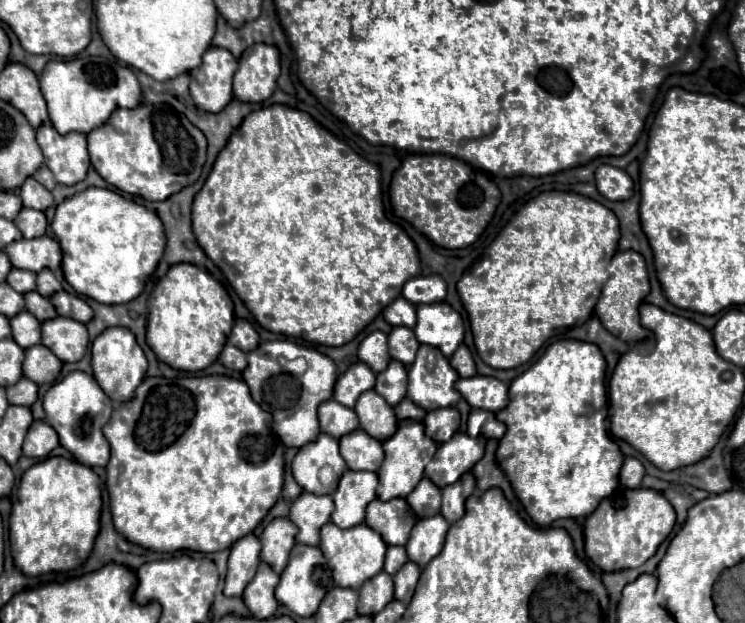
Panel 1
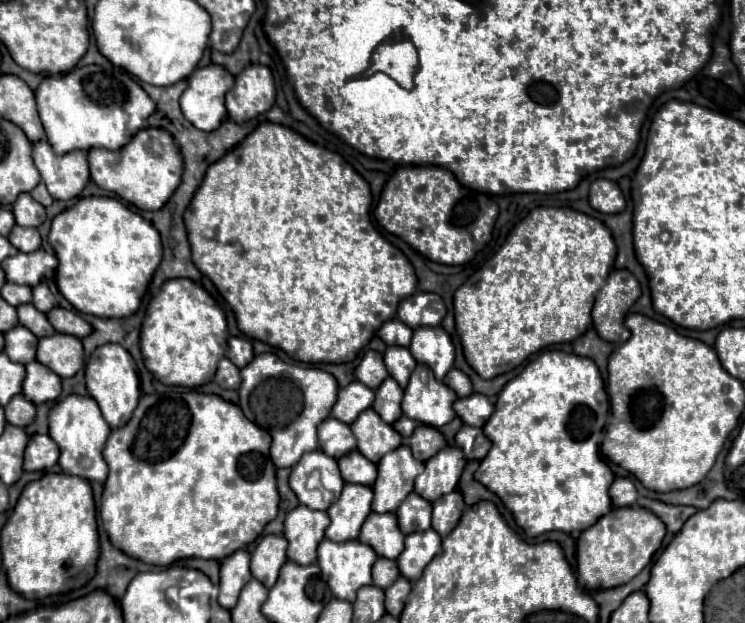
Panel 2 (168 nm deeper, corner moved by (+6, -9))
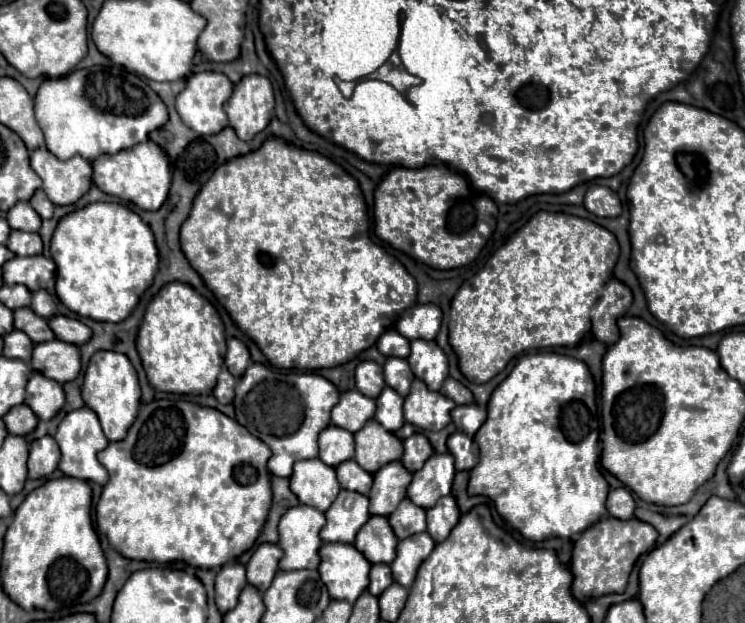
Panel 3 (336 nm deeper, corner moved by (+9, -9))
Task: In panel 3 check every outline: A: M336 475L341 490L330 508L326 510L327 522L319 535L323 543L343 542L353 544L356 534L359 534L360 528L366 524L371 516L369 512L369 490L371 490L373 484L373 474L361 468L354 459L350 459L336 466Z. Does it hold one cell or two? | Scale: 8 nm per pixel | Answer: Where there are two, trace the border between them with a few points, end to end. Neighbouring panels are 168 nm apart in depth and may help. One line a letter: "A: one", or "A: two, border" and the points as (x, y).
A: two, border (341, 489), (350, 489), (368, 496)

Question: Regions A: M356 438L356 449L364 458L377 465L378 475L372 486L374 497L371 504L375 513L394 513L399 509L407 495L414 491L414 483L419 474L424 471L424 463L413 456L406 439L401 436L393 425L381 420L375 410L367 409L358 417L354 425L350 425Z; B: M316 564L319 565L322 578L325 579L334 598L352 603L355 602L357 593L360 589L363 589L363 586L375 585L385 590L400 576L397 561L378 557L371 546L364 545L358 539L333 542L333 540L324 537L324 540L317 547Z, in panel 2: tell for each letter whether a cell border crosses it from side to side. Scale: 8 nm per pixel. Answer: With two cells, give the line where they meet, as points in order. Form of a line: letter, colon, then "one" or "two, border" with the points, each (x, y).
A: two, border (405, 442), (385, 454), (375, 464)
B: two, border (378, 557), (371, 569), (372, 584)

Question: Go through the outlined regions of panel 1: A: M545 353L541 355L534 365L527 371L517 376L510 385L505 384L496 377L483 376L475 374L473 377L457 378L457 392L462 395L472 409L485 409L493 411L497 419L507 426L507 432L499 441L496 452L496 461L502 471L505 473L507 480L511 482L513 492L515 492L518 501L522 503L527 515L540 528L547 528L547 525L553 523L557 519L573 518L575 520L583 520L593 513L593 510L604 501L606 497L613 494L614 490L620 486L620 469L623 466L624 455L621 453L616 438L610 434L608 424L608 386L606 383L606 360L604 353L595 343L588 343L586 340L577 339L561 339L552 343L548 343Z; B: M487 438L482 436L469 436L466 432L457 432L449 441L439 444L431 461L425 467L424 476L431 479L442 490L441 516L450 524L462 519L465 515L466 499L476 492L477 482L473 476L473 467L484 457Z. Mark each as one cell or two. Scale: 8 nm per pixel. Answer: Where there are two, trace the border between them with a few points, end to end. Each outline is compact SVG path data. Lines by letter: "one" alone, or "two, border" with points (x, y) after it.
A: two, border (509, 385), (508, 402), (495, 413)
B: two, border (471, 472), (465, 472), (454, 482), (445, 485), (441, 489)

